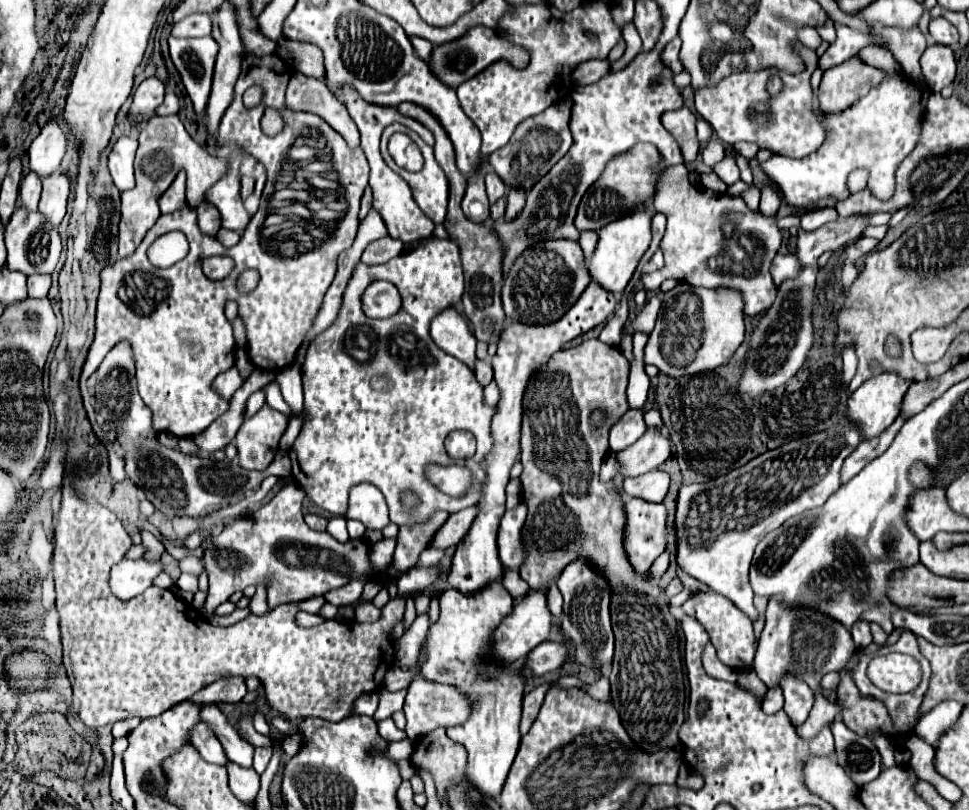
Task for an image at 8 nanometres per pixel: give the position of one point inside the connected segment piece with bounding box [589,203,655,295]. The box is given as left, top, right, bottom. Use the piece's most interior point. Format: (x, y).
(621, 243)

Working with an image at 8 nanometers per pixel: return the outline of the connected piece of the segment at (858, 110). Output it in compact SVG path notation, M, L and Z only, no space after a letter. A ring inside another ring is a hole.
M889 75L881 85L871 89L867 97L843 113L821 113L819 107L815 107L819 121L829 131L829 135L813 155L807 155L805 159L773 155L769 161L761 163L761 167L781 189L789 205L805 207L823 197L837 197L839 201L847 199L847 175L859 167L869 171L867 187L873 191L873 195L879 199L889 199L895 189L893 173L897 171L897 165L915 149L919 141L929 95L931 93L925 85L913 85L901 75ZM915 89L921 93L919 101L915 99Z

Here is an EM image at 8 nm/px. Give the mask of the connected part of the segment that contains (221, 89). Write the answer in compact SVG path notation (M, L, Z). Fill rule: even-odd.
M227 1L221 5L221 9L217 13L211 15L211 21L213 21L213 39L219 43L219 55L217 55L217 61L215 61L213 87L211 87L209 103L207 103L207 109L205 109L205 117L207 117L207 133L213 137L217 133L221 115L231 105L233 87L235 87L235 81L237 81L237 75L239 75L239 69L241 69L241 57L245 55L245 51L243 51L243 45L241 45L241 39L239 39L239 31L237 31L239 27L237 27L237 21L235 21L235 11Z

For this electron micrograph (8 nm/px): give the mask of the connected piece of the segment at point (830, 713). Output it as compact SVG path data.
M812 689L815 693L815 703L810 711L809 717L802 725L798 726L798 734L804 739L815 737L820 730L828 723L832 722L839 714L841 707L837 703L830 702L819 689Z

